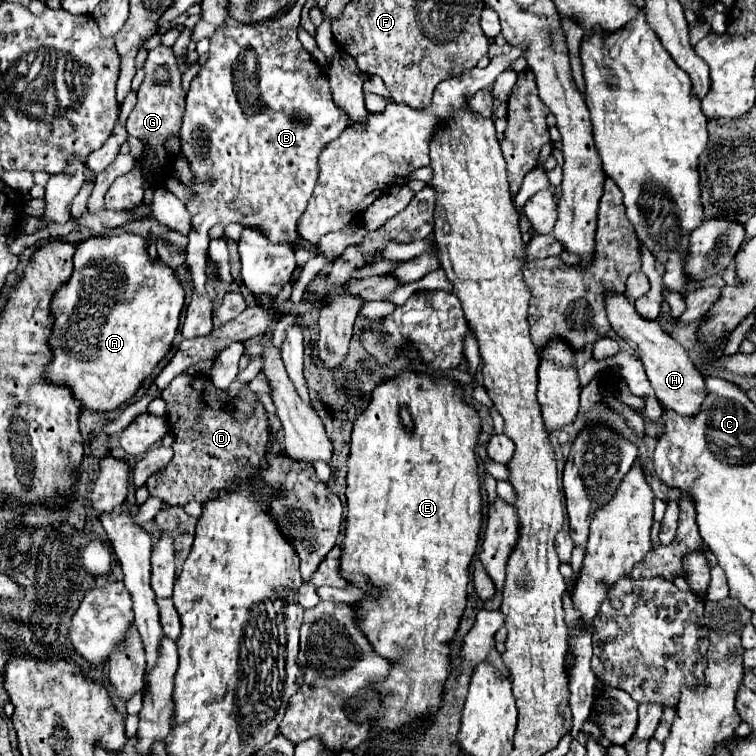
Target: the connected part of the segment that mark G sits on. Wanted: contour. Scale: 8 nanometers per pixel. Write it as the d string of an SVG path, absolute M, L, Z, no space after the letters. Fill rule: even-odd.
M164 44L148 50L144 70L146 70L146 78L138 90L138 102L136 102L136 106L130 112L128 122L126 122L128 134L136 136L144 144L144 152L140 154L140 158L136 158L134 168L128 174L116 178L114 184L108 188L108 192L104 196L106 210L126 210L126 208L138 206L144 200L144 190L148 184L156 188L174 176L170 152L164 144L170 136L180 138L180 126L182 126L182 116L184 116L184 98L186 98L186 92L182 90L182 72L178 68L178 62L176 62L172 48L164 46ZM162 64L168 66L168 70L172 74L172 82L168 86L154 82L154 70L156 70L156 66L162 66Z

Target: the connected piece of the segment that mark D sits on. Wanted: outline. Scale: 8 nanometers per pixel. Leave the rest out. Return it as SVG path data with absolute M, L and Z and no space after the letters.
M178 376L166 390L162 390L160 396L166 402L166 420L174 434L174 456L160 472L148 478L146 488L152 496L170 506L184 506L192 500L202 504L206 498L214 498L218 490L226 488L234 478L244 478L260 466L270 434L268 414L248 384L244 384L236 396L254 408L254 412L244 420L236 420L230 414L226 390L214 388L212 384L208 386L208 380L204 376Z

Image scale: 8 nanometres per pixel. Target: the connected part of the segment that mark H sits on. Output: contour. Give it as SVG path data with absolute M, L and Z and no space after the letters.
M606 290L604 292L604 302L606 302L606 314L608 314L612 330L620 338L624 338L630 344L632 350L638 352L640 360L644 362L646 376L648 376L648 380L650 380L660 404L664 408L672 408L674 412L680 412L682 416L694 416L700 410L700 404L702 404L702 400L706 396L706 388L704 388L702 374L698 372L694 362L688 358L686 350L672 336L668 336L660 328L658 322L644 320L636 312L634 304L630 304L624 294Z

